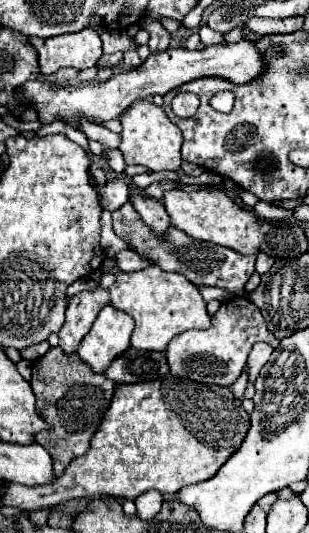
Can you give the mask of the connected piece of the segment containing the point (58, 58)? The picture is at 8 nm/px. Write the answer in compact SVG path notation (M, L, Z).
M86 27L78 33L70 35L58 35L50 39L28 39L40 57L40 71L44 75L50 75L62 67L74 67L74 69L90 69L96 65L98 57L102 55L102 41L100 35Z

